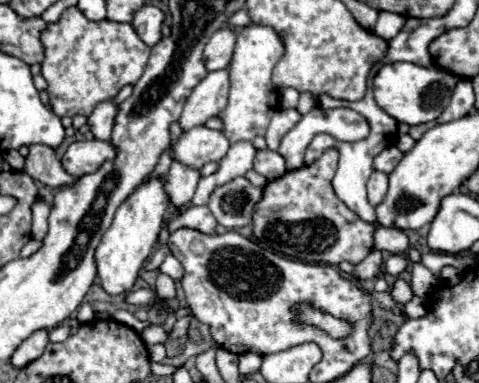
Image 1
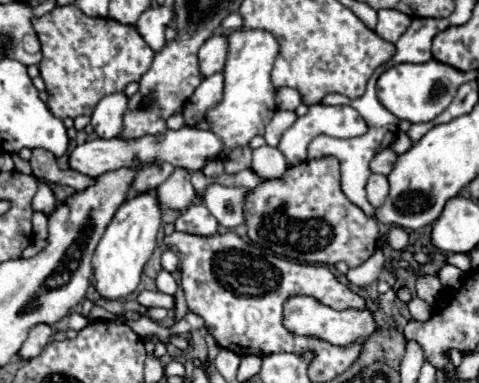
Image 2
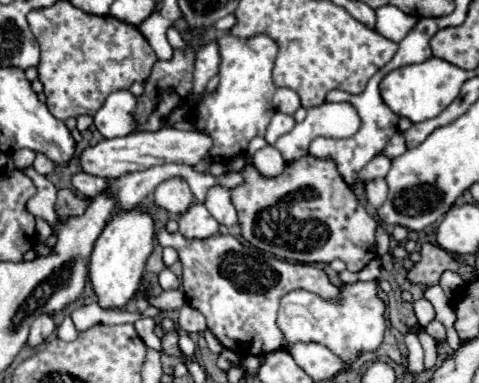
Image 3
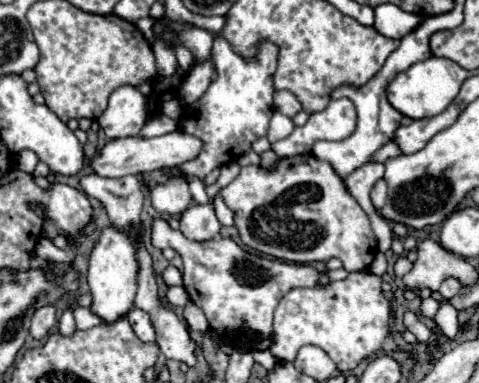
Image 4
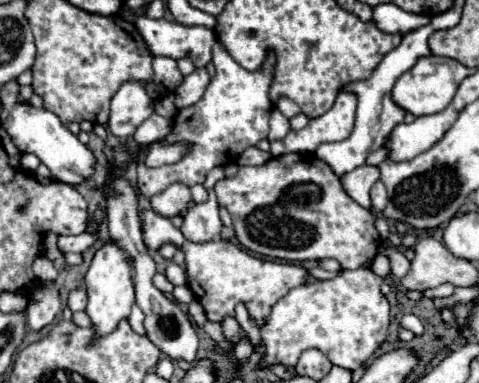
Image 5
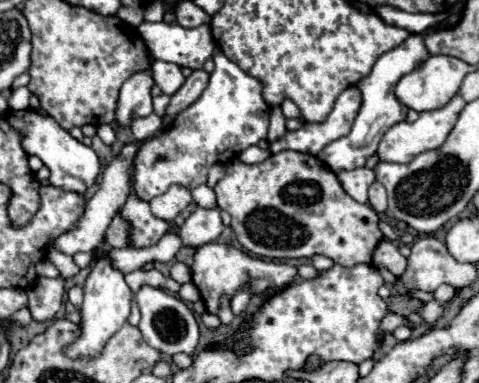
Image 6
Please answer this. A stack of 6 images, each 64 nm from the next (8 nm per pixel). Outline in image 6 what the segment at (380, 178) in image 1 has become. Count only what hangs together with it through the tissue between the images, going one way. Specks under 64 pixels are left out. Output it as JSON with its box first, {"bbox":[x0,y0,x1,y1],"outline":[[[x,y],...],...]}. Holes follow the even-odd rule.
{"bbox":[368,182,386,212],"outline":[[[374,182],[368,190],[368,204],[378,212],[386,212],[386,188],[380,182]]]}

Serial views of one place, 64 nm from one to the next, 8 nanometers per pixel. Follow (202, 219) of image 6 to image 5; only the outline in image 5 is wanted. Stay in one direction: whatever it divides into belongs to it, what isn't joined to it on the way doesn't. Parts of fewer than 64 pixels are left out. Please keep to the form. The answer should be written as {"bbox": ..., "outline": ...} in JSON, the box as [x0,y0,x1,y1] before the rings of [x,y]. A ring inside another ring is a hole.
{"bbox":[182,189,222,242],"outline":[[[214,189],[208,190],[208,202],[194,204],[184,214],[182,234],[188,242],[210,242],[222,230],[218,216],[218,202]]]}

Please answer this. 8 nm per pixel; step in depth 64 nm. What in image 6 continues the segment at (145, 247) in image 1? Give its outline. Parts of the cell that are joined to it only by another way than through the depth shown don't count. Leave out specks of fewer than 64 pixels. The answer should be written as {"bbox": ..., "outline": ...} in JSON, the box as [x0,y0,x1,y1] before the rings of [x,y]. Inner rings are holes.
{"bbox":[64,258,132,358],"outline":[[[100,258],[94,262],[86,284],[84,284],[84,302],[80,306],[80,316],[82,316],[82,326],[78,338],[64,348],[64,354],[70,358],[92,358],[98,356],[106,342],[120,330],[120,326],[128,320],[130,316],[130,300],[132,292],[128,284],[124,282],[124,274],[114,270],[106,258]]]}

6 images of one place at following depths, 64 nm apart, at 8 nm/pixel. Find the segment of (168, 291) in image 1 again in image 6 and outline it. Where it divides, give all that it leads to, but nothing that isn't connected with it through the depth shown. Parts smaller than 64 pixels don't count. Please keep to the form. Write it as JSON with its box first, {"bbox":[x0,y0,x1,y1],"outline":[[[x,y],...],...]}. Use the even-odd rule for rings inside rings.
{"bbox":[170,262,192,284],"outline":[[[174,262],[172,268],[170,268],[170,274],[172,274],[172,278],[174,278],[176,282],[180,282],[180,284],[186,284],[186,282],[192,280],[192,270],[190,270],[190,266],[186,266],[184,262]]]}

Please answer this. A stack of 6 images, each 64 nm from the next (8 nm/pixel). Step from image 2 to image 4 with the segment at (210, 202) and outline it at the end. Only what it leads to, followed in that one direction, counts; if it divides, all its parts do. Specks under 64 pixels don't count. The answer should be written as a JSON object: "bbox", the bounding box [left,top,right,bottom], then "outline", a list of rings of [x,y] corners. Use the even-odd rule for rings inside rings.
{"bbox":[214,196,234,226],"outline":[[[220,196],[214,198],[214,210],[216,210],[216,216],[218,216],[220,224],[224,224],[224,226],[232,226],[234,224],[234,220],[232,220],[234,212],[224,204],[224,200]]]}

